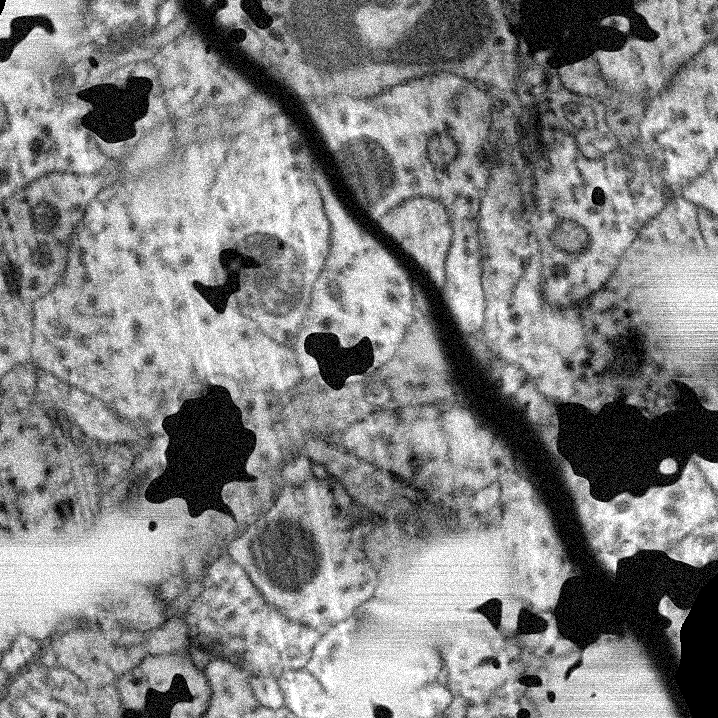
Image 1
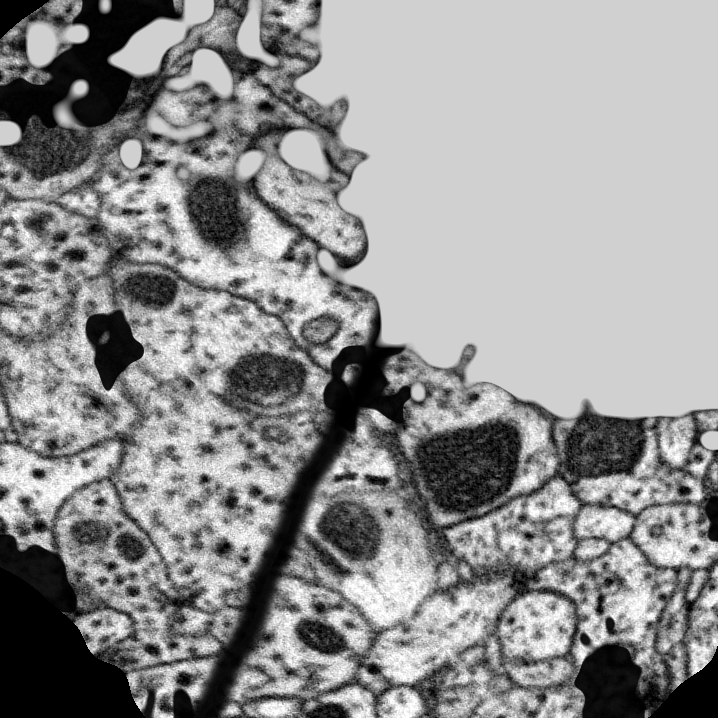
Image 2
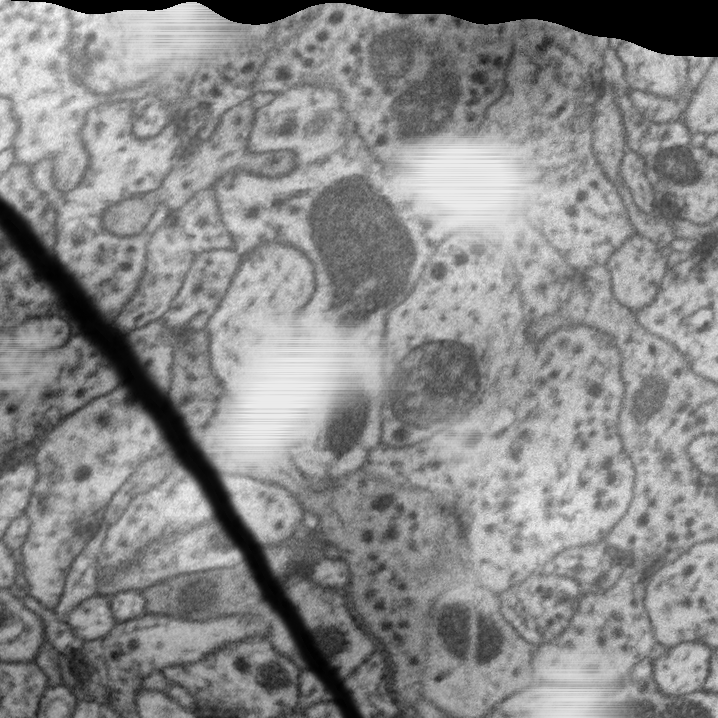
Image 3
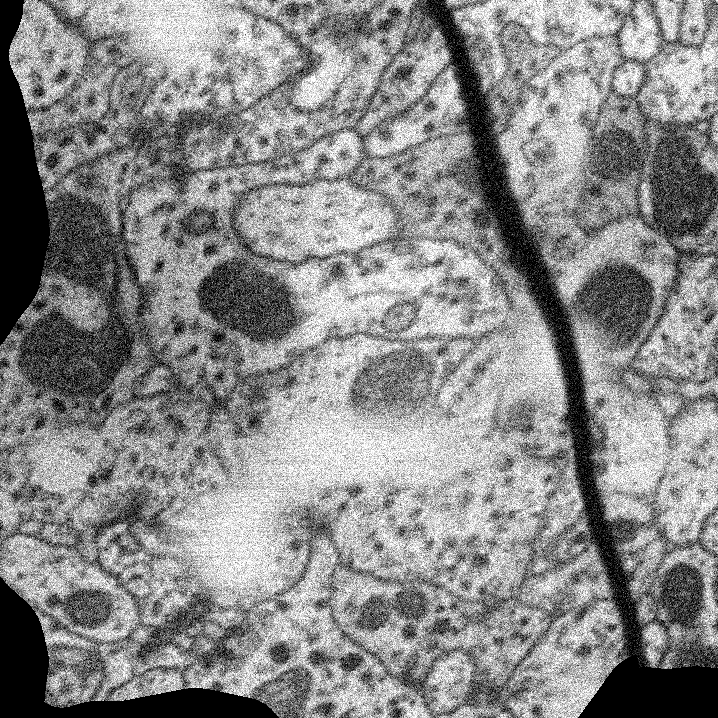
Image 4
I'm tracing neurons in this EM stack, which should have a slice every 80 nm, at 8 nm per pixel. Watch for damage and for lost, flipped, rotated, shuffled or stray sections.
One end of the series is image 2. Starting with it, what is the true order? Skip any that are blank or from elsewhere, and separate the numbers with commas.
2, 4, 1, 3

